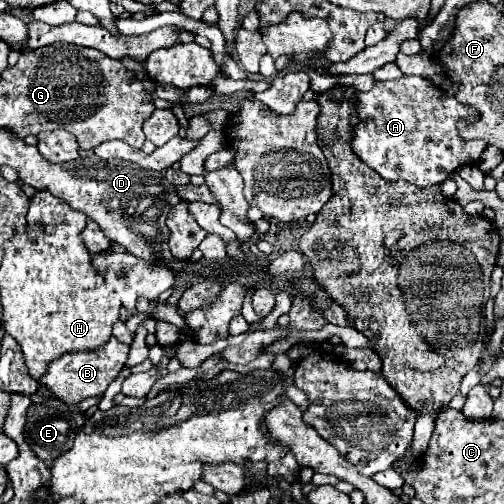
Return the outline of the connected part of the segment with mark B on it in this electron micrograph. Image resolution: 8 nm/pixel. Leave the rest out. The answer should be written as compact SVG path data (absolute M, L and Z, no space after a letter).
M112 338L110 342L106 342L98 350L92 350L92 352L68 352L68 354L60 356L58 360L54 360L48 366L48 372L40 378L40 382L44 386L48 386L52 390L52 394L56 398L60 398L62 402L66 402L70 406L76 406L88 396L104 394L108 384L126 366L126 360L128 360L128 344L122 344L116 338Z

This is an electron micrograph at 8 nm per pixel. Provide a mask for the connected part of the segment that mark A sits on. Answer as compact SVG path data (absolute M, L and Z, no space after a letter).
M422 76L376 82L370 92L358 94L360 124L354 130L352 148L362 162L386 180L406 180L422 188L440 184L458 166L478 162L486 148L484 142L464 140L456 132L456 122L470 114L472 110L468 106L446 98Z

